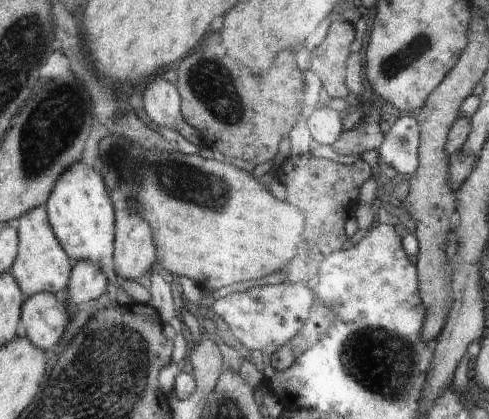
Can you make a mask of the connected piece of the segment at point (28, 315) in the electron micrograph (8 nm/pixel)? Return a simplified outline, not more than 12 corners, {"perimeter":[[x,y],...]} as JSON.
{"perimeter":[[51,292],[27,297],[23,336],[52,350],[68,326],[68,312]]}

